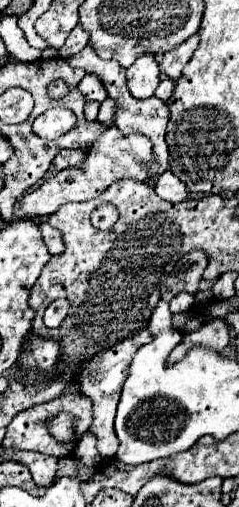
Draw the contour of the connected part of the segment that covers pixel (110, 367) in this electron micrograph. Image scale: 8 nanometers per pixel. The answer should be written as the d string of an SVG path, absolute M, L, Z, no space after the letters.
M143 328L133 338L123 340L121 344L109 348L109 352L101 352L101 356L99 358L93 358L81 370L81 376L77 376L77 382L81 386L81 394L85 394L87 398L93 400L93 436L97 436L97 450L99 450L101 456L115 456L115 452L119 448L119 440L117 440L115 428L113 428L113 418L115 418L119 394L121 394L123 382L125 382L125 376L127 376L127 368L131 364L133 354L137 352L137 348L141 344L147 344L149 340L151 340L149 330Z

